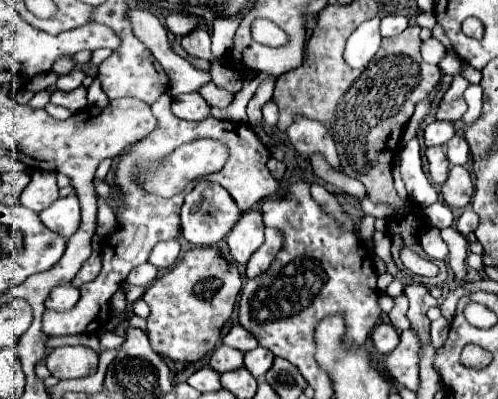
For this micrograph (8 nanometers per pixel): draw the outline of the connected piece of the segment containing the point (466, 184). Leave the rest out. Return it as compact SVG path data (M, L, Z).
M452 167L450 175L446 179L446 183L440 187L442 191L442 199L446 205L458 209L458 207L466 207L470 197L472 197L472 179L470 173L464 167Z

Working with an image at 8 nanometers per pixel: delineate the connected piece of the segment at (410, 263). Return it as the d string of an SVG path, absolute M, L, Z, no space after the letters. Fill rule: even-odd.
M402 247L400 259L402 259L404 267L410 269L412 273L416 273L416 275L422 275L422 277L436 277L438 275L438 267L430 259L420 257L418 253L414 253L408 247Z

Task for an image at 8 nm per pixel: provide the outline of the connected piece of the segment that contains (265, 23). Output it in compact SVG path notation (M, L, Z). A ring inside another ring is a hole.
M256 19L252 23L252 37L254 40L262 43L272 45L272 47L280 47L288 41L288 37L284 35L284 31L270 19Z

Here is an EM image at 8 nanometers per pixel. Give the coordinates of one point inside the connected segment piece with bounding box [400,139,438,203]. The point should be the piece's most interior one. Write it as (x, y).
(417, 183)

